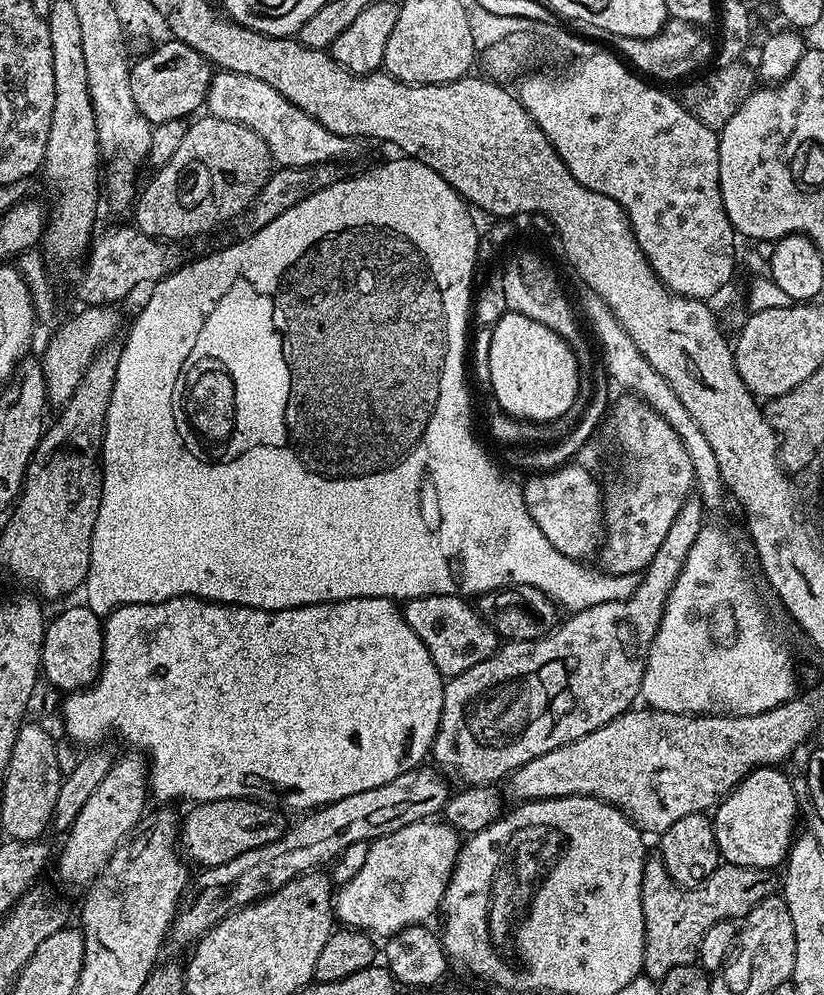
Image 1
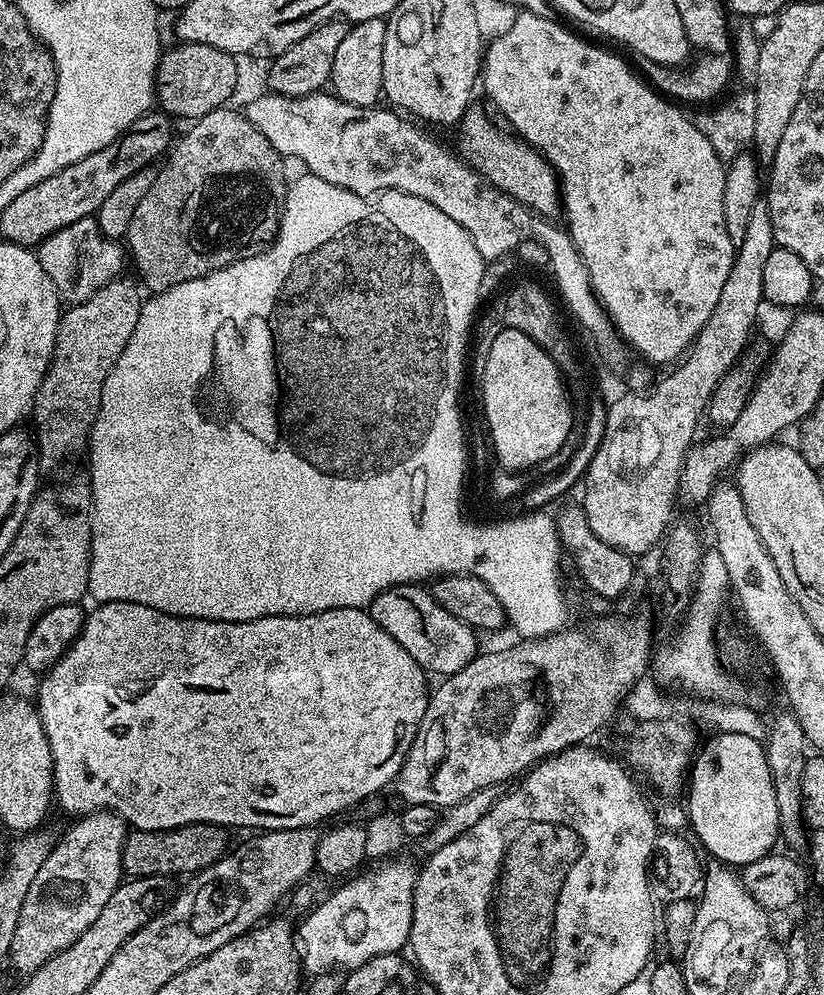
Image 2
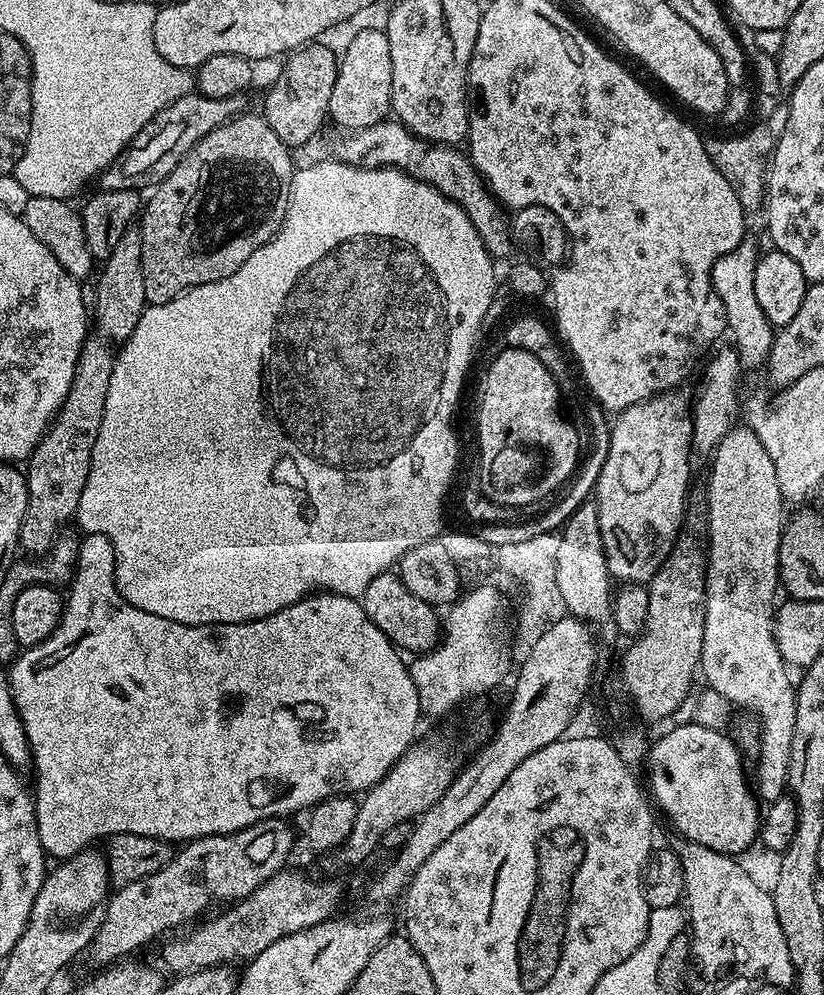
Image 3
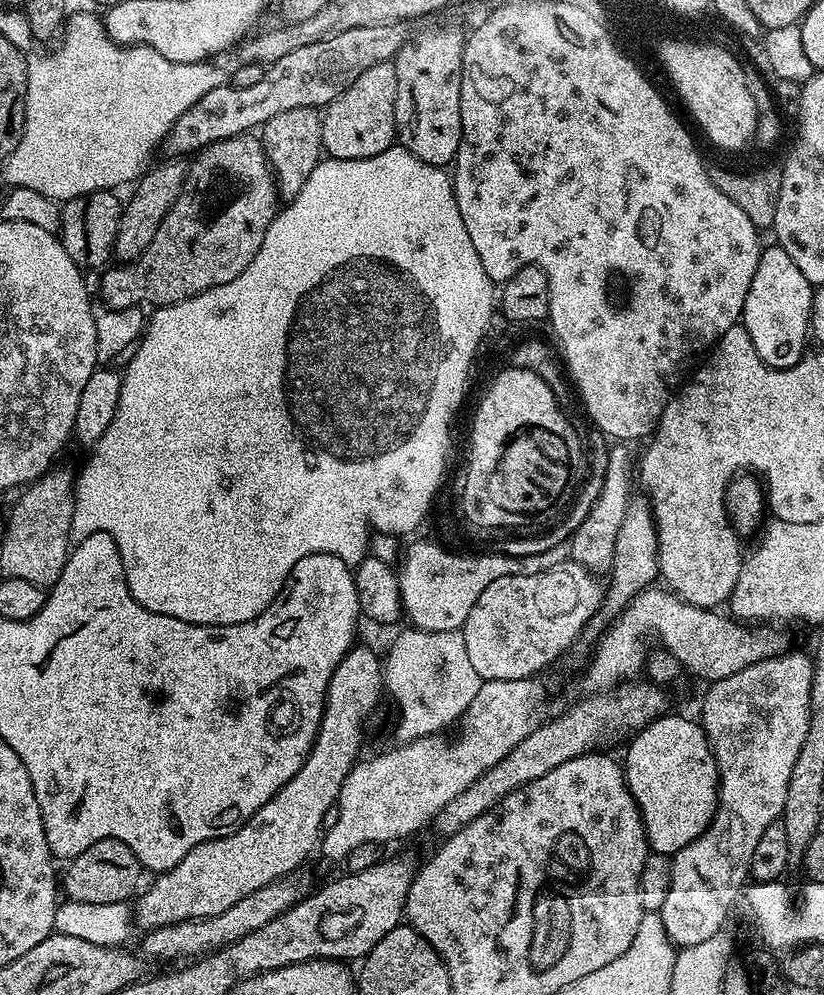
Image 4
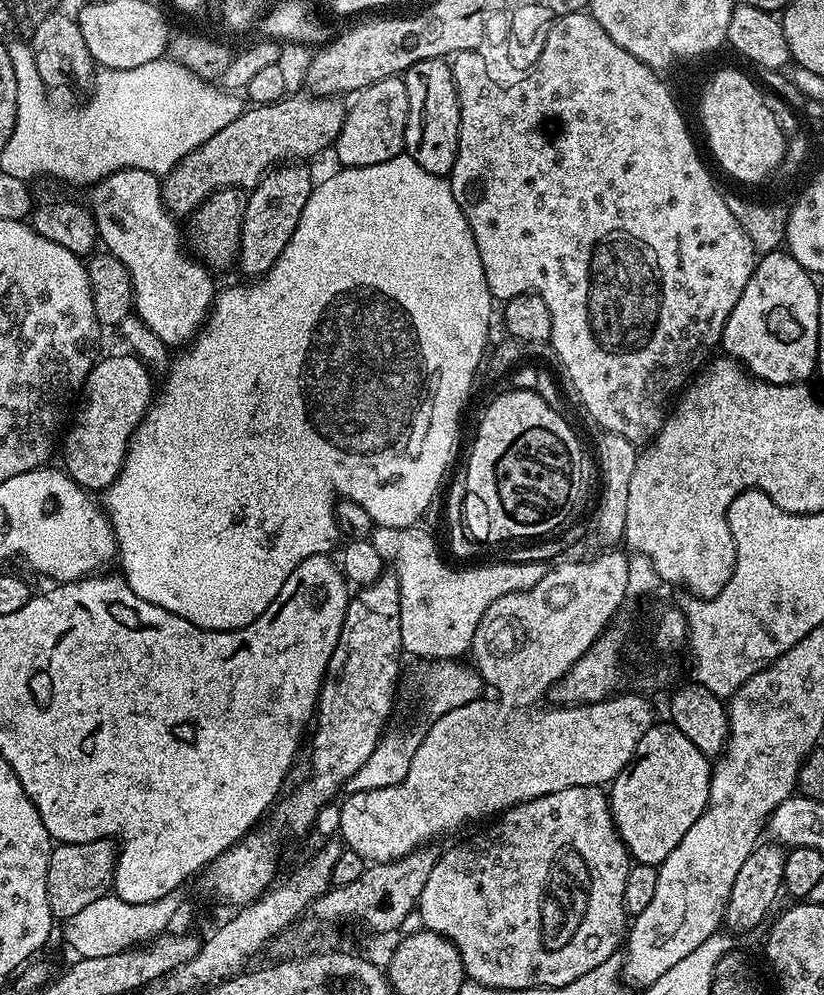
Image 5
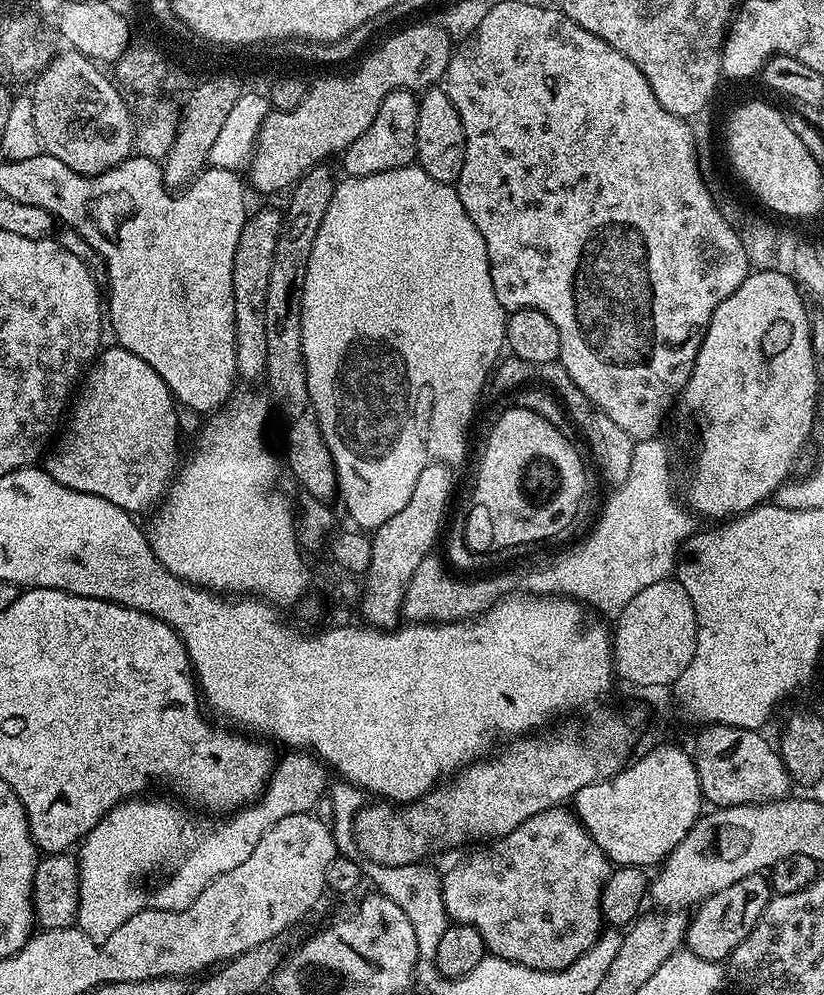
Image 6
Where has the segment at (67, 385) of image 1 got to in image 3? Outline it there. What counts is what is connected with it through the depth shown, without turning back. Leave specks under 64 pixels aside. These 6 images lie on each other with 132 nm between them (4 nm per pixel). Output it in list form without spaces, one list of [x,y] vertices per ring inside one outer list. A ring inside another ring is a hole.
[[[139,227],[127,228],[118,238],[118,246],[110,250],[110,258],[103,261],[100,281],[96,284],[96,308],[94,304],[94,331],[85,340],[78,366],[74,370],[74,382],[70,382],[70,394],[66,394],[66,402],[58,410],[58,414],[48,425],[44,437],[26,461],[28,478],[28,497],[26,498],[26,514],[24,525],[20,527],[19,547],[25,548],[28,554],[43,554],[50,551],[58,539],[60,527],[67,520],[71,521],[78,510],[78,502],[82,498],[82,490],[86,490],[86,478],[90,474],[90,458],[94,450],[94,442],[98,438],[98,430],[102,430],[102,418],[106,410],[106,390],[110,390],[110,374],[116,361],[114,346],[119,346],[130,338],[134,326],[138,326],[138,318],[144,313],[148,304],[146,298],[146,282],[142,282],[142,246],[140,245]]]

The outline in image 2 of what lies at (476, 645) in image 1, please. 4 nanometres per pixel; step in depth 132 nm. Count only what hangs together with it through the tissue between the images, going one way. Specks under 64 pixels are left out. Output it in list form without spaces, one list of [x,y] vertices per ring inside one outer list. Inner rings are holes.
[[[399,584],[382,590],[382,594],[378,594],[372,599],[372,603],[368,605],[366,611],[369,616],[374,618],[374,622],[378,622],[378,626],[382,626],[382,630],[386,630],[386,634],[390,634],[390,638],[394,638],[394,642],[398,642],[404,647],[406,654],[410,654],[410,658],[414,658],[414,662],[418,662],[418,666],[424,669],[425,673],[431,674],[433,677],[436,675],[436,678],[443,678],[458,674],[458,670],[462,670],[478,655],[477,629],[454,618],[454,614],[450,614],[450,610],[442,610],[442,606],[438,606],[431,591],[420,584]]]

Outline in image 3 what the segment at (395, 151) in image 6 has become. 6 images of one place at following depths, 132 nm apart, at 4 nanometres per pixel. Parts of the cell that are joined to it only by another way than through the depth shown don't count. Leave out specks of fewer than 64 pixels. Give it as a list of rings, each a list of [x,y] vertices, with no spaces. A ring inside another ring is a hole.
[[[364,28],[352,36],[352,41],[341,51],[336,65],[334,90],[330,90],[328,115],[331,123],[348,132],[357,132],[389,119],[392,112],[392,79],[390,42],[387,31]]]

